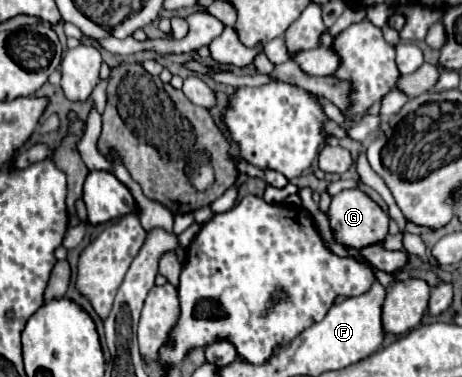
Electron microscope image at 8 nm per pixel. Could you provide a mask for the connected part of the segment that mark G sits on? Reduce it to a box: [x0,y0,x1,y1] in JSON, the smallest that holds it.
[327,190,389,250]

